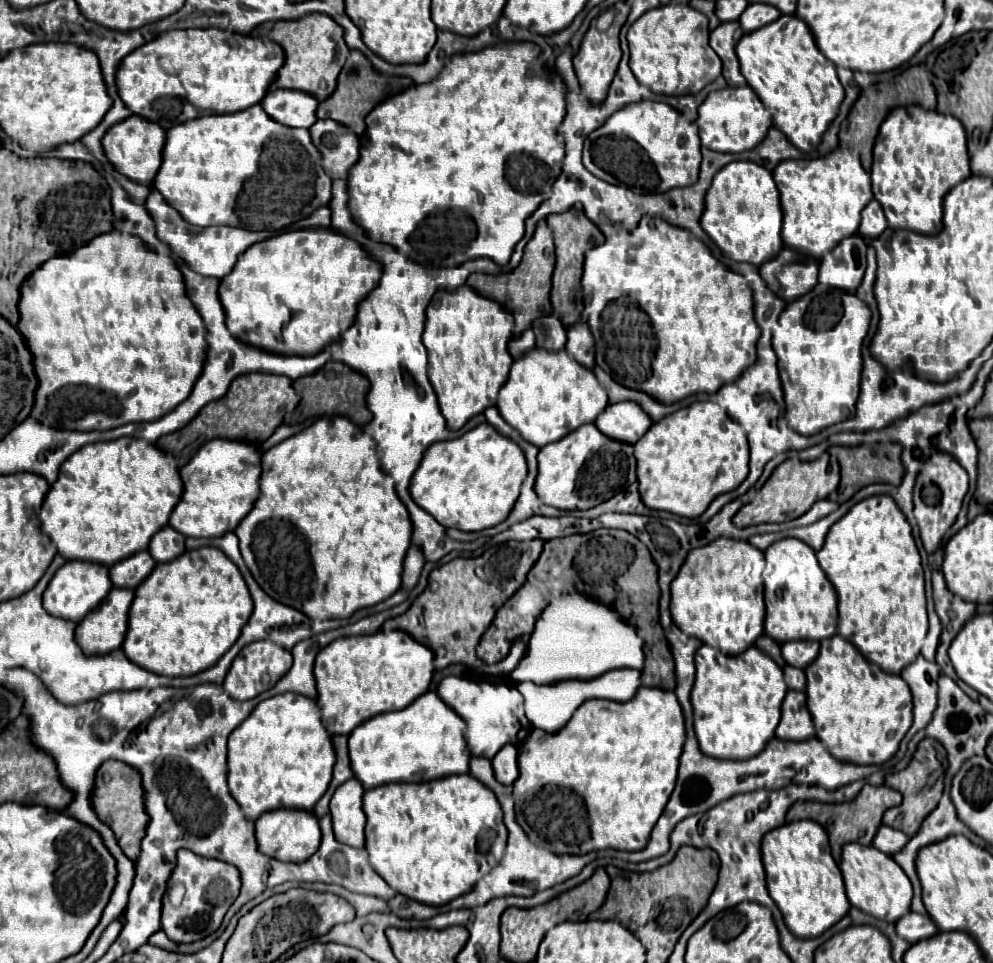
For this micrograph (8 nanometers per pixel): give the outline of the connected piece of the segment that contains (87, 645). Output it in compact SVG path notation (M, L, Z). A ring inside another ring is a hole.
M114 587L110 595L90 611L76 629L76 641L86 653L108 653L122 645L128 631L128 611L134 599L132 589Z

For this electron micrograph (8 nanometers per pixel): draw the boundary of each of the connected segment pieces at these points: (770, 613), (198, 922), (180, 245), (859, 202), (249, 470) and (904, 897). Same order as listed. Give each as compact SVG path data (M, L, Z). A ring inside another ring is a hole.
M786 537L766 549L764 571L766 623L764 631L778 643L812 639L820 641L836 633L838 627L838 595L834 585L822 571L816 551L800 539Z
M190 849L178 851L178 865L170 877L170 885L174 885L174 883L182 883L186 893L178 907L174 907L172 903L164 905L162 929L176 943L198 941L198 939L204 939L210 933L214 933L220 927L226 911L234 903L234 897L238 897L240 885L242 885L238 867L234 867L226 861L220 861L220 859L200 857L200 855L192 853Z
M152 189L146 207L150 209L150 215L154 215L154 221L158 223L158 239L166 241L172 247L172 251L190 265L190 269L206 277L216 279L226 277L232 271L240 253L244 253L250 245L270 237L268 231L246 231L238 227L194 227L186 223L180 217L180 213L174 211L174 207L170 207L156 189Z
M834 149L818 159L790 159L774 169L774 181L780 191L784 211L784 245L820 259L838 241L854 235L860 225L860 213L872 199L870 175L860 163L858 151Z
M214 439L180 469L184 495L170 515L170 525L186 537L220 537L238 527L260 495L262 453L254 443Z
M846 843L842 847L840 871L844 875L844 887L846 887L848 901L854 907L862 909L864 913L890 921L890 923L896 923L898 917L902 917L910 911L912 883L890 855L886 855L874 847L860 845L860 843Z

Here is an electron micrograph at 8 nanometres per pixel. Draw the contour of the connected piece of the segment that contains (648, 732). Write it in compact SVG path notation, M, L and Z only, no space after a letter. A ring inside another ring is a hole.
M640 687L636 697L624 703L618 701L608 701L608 699L590 699L578 707L574 717L568 721L566 727L562 727L556 733L546 733L542 729L534 729L530 737L518 747L518 767L520 767L520 777L514 783L514 803L516 803L516 817L522 829L528 833L528 837L542 845L544 849L556 853L556 855L566 855L566 853L590 853L590 851L600 851L600 849L622 849L622 851L638 851L644 849L650 837L652 827L660 819L670 793L674 791L676 783L676 769L678 769L678 757L682 753L682 747L686 743L686 727L684 727L684 713L678 703L678 697L674 691L664 691L656 687Z

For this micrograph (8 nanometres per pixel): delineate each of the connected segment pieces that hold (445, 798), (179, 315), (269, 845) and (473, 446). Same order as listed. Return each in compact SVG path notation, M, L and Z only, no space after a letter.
M472 775L444 777L438 781L424 781L422 785L382 785L364 793L366 823L366 851L372 869L394 889L410 899L426 905L444 905L468 893L480 877L490 873L502 859L508 829L502 821L502 807L494 793Z
M102 233L94 237L88 245L76 249L72 255L64 257L52 257L46 261L36 273L30 275L26 285L22 285L22 301L18 303L22 309L22 321L18 325L20 333L26 337L26 343L30 345L30 351L34 353L34 369L38 369L38 401L34 405L34 413L30 417L58 429L76 429L76 431L108 431L126 423L142 423L142 421L154 421L162 417L166 411L180 405L190 393L204 369L206 351L208 351L208 331L206 325L196 311L194 303L186 297L186 285L180 269L176 267L174 259L170 255L160 255L154 249L150 249L142 239L128 233Z
M274 809L270 813L262 813L256 821L256 839L262 853L268 853L270 857L278 857L282 861L298 863L306 861L310 855L314 855L320 847L320 823L312 811L304 809Z
M488 423L452 441L434 443L422 457L410 485L414 501L444 527L482 531L506 519L528 475L524 451Z

